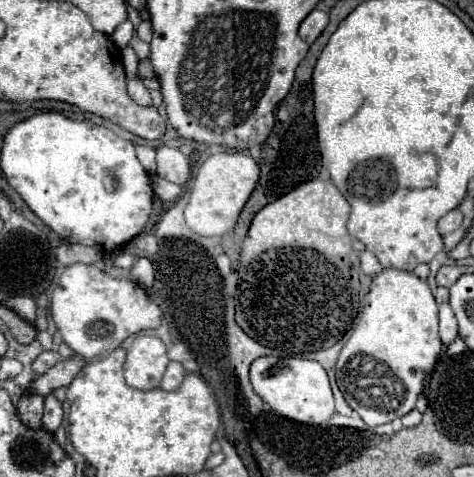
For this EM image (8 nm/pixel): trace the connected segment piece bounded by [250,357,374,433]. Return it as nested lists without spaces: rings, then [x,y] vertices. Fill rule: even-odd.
[[[260,357],[250,367],[250,381],[254,391],[262,397],[262,401],[266,401],[270,409],[282,417],[314,427],[340,427],[340,429],[360,429],[360,431],[374,433],[372,431],[374,427],[366,425],[354,409],[352,415],[336,412],[336,407],[350,407],[336,383],[336,365],[334,365],[334,381],[328,383],[328,375],[318,361],[308,361],[298,357],[286,357],[286,359]],[[336,395],[342,397],[342,405],[338,405]]]

